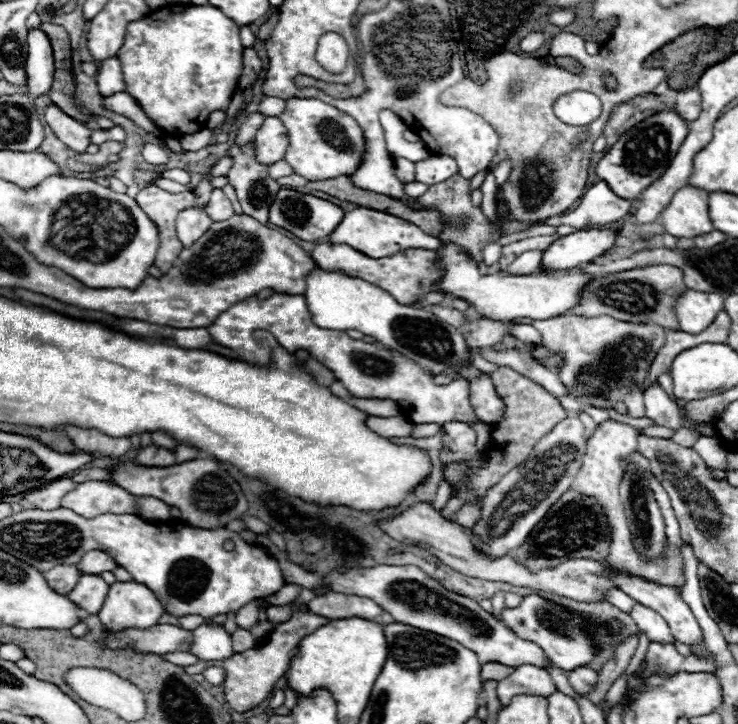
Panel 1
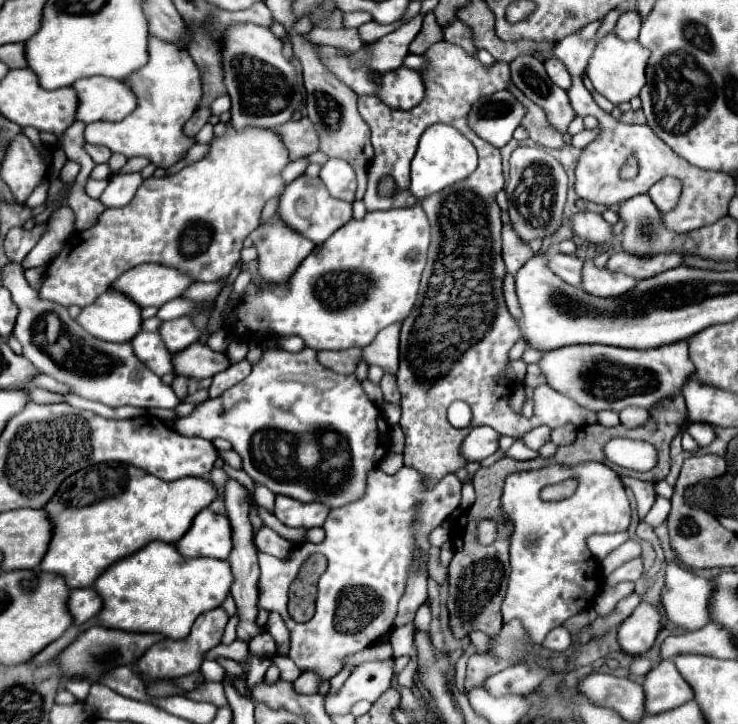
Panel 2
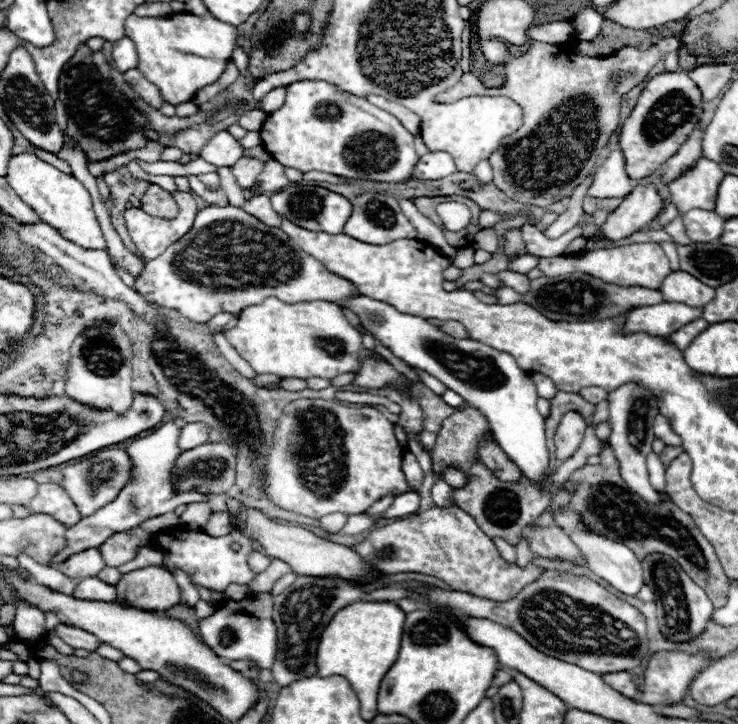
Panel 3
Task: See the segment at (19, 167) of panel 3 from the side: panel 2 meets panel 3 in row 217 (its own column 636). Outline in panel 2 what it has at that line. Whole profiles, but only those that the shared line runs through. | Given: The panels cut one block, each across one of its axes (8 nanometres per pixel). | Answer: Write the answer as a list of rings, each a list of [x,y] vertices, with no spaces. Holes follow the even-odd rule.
[[[608,32],[600,38],[594,56],[586,68],[586,74],[594,86],[594,90],[606,96],[612,104],[628,102],[630,98],[638,96],[644,82],[646,82],[646,66],[648,66],[648,48],[644,48],[638,40],[618,40],[614,32]]]

